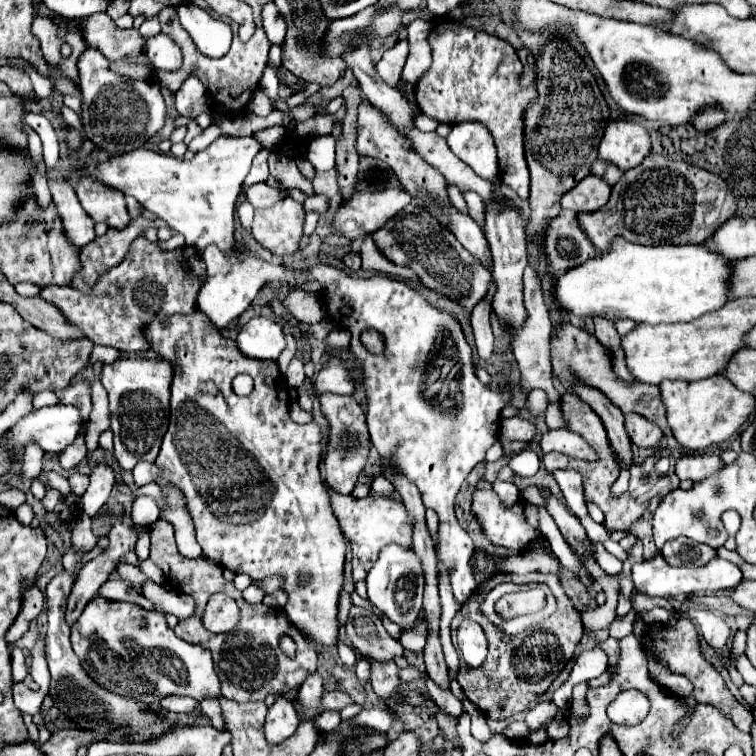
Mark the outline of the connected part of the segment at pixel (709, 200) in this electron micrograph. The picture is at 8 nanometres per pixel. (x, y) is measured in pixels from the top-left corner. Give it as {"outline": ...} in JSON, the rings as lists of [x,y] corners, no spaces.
{"outline":[[[648,155],[638,167],[622,175],[622,179],[612,187],[610,201],[602,209],[594,213],[578,213],[578,223],[598,253],[606,251],[606,247],[610,247],[610,239],[616,235],[640,245],[700,245],[734,215],[734,203],[734,195],[730,195],[730,189],[718,175],[688,163],[670,161],[662,155]]]}

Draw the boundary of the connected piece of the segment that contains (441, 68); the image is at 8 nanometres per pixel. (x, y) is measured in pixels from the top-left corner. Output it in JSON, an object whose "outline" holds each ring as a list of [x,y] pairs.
{"outline":[[[458,23],[434,25],[428,41],[434,61],[414,87],[420,113],[438,123],[478,121],[488,127],[498,149],[500,181],[514,189],[520,199],[528,199],[530,171],[524,157],[524,113],[536,101],[538,91],[534,83],[530,87],[520,85],[524,65],[516,49],[504,39]]]}

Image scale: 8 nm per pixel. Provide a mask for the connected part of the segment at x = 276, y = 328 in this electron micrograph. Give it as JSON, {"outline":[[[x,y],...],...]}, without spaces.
{"outline":[[[272,317],[250,319],[236,337],[238,351],[250,359],[272,359],[276,361],[286,347],[282,327]]]}

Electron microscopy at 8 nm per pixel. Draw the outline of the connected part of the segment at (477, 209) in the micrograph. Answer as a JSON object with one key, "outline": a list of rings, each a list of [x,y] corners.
{"outline":[[[464,193],[464,199],[468,203],[468,211],[470,211],[470,217],[476,219],[476,223],[484,229],[484,219],[486,219],[486,209],[484,209],[484,203],[482,199],[478,199],[478,195],[474,193]]]}

